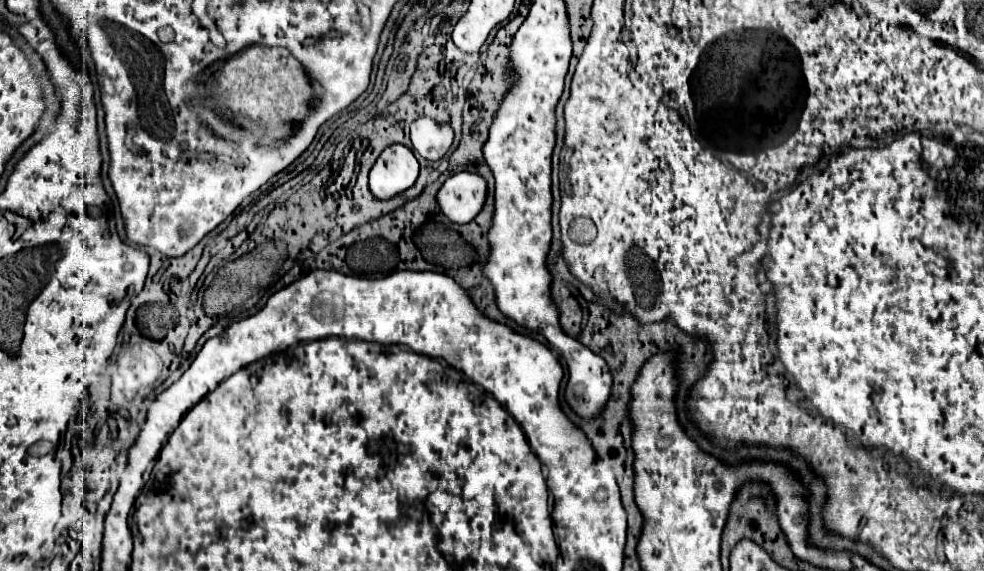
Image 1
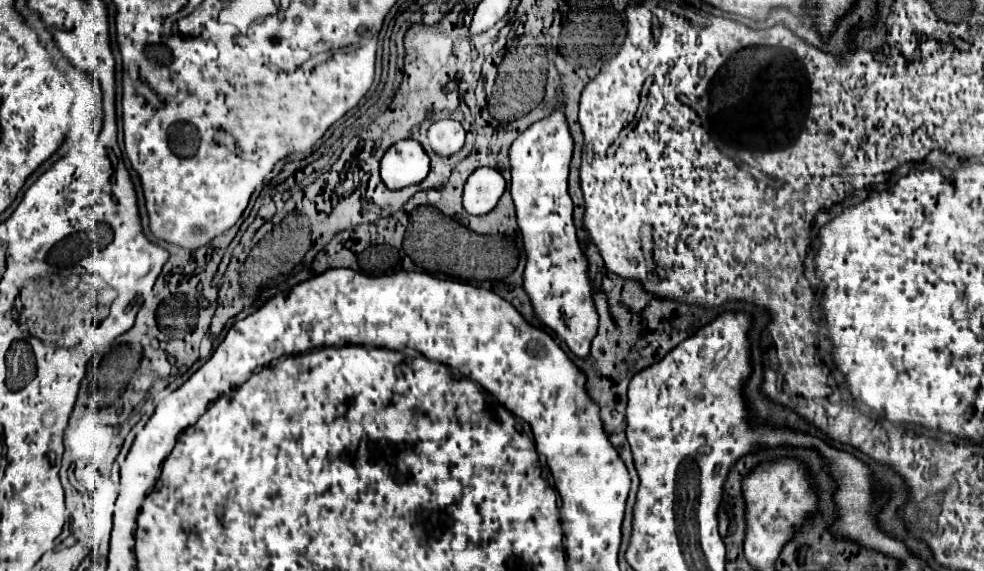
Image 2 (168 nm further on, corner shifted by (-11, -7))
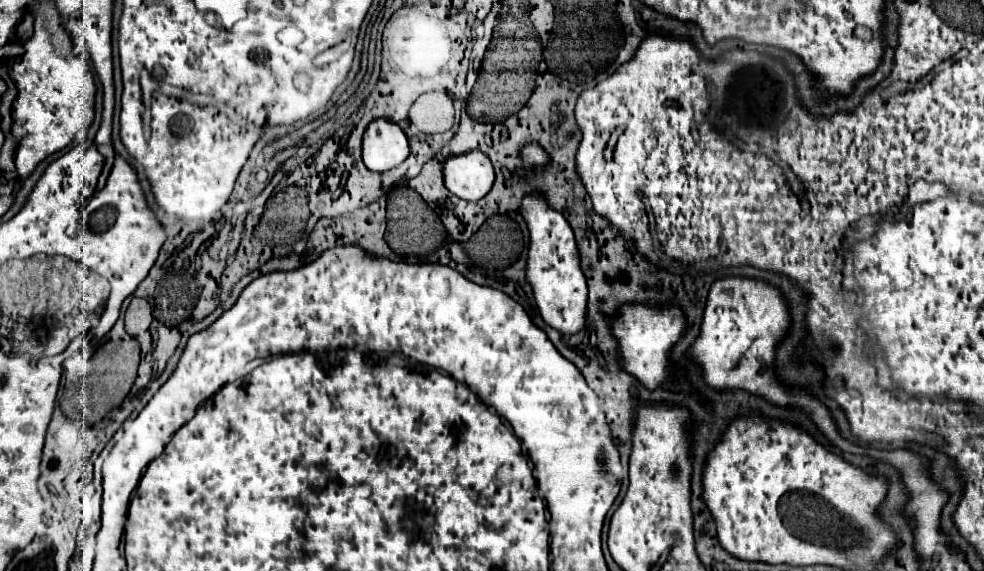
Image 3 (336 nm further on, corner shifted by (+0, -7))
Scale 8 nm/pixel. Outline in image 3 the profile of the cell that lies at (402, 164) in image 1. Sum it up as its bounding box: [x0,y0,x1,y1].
[363,119,409,173]

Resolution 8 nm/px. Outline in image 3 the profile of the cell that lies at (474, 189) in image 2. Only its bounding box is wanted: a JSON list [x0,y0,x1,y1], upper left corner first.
[443,151,493,201]

